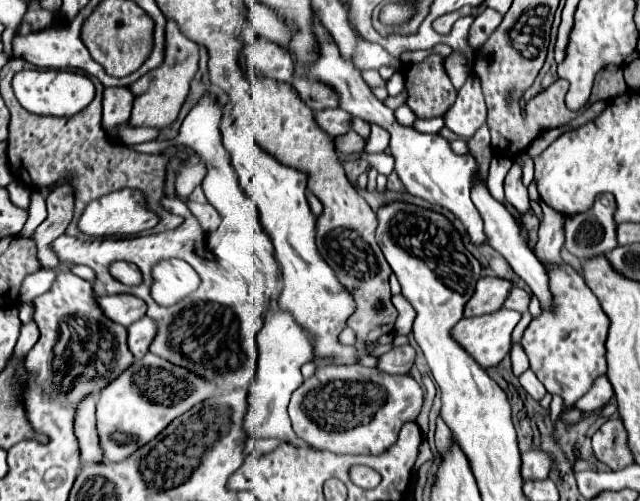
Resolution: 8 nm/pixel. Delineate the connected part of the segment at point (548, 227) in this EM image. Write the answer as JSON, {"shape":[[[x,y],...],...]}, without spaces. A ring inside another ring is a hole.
{"shape":[[[541,203],[543,209],[543,223],[539,227],[539,241],[533,247],[537,259],[547,267],[561,267],[565,261],[561,259],[561,247],[563,247],[563,223],[565,217],[557,211],[551,211],[549,205]]]}

